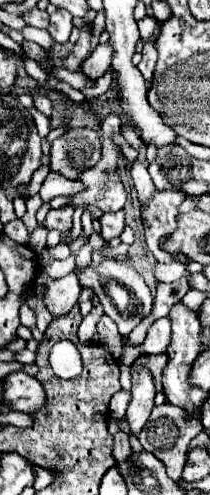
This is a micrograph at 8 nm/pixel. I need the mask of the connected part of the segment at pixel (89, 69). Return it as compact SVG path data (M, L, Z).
M99 44L99 46L91 52L91 56L83 62L81 72L83 72L91 82L95 82L97 78L101 78L101 76L107 72L109 66L111 66L111 44Z

